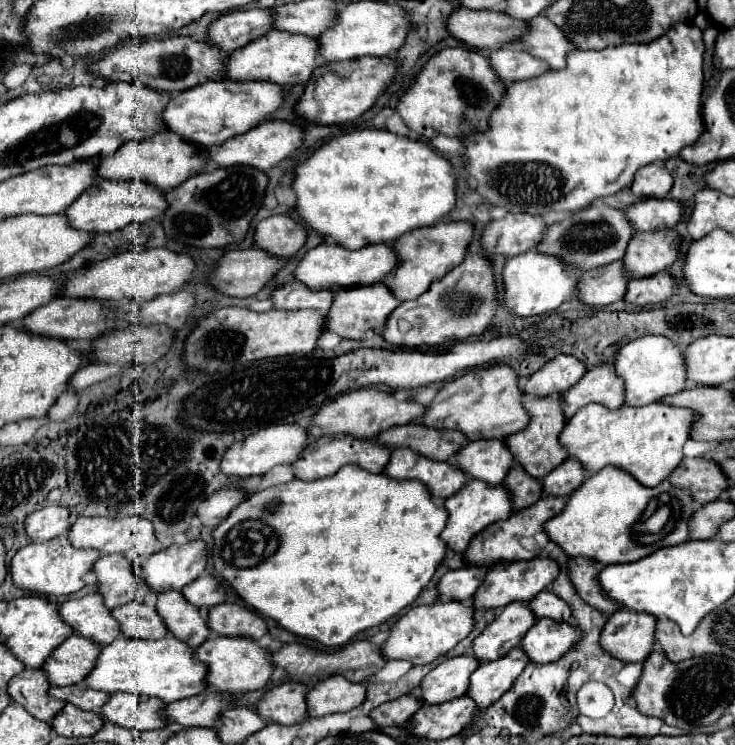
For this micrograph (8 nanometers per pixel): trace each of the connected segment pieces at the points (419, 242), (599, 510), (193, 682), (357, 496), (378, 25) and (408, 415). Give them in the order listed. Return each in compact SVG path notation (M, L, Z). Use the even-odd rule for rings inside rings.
M441 221L433 227L423 227L407 235L401 235L401 239L393 243L395 251L399 253L399 263L387 275L385 285L401 301L417 299L427 291L427 287L435 279L441 279L447 271L451 271L451 267L457 267L463 261L471 241L473 241L473 223L469 221Z
M605 467L603 471L597 471L595 475L589 475L589 477L587 477L587 481L585 481L585 483L583 483L581 487L577 487L577 489L575 489L575 493L571 493L571 495L569 495L569 499L567 499L567 503L565 503L565 507L563 507L563 511L561 511L561 515L557 515L557 517L553 517L553 519L549 519L549 521L545 523L545 531L547 531L547 537L549 537L551 541L555 541L555 543L557 543L557 545L559 545L559 547L561 547L561 549L563 549L563 551L565 551L565 553L569 555L569 557L587 557L587 559L593 559L593 561L597 561L599 565L611 565L611 563L631 563L631 561L635 561L635 559L641 559L643 555L649 555L651 551L657 551L659 547L667 547L667 545L677 545L677 543L681 543L681 541L687 541L687 539L689 539L689 529L687 529L687 521L689 521L689 517L691 517L691 513L693 513L693 509L695 509L695 503L693 503L693 499L691 499L691 495L689 495L689 493L687 493L685 489L677 489L677 487L673 487L673 485L671 485L669 481L663 481L663 483L661 483L661 485L657 485L657 487L643 487L643 485L639 485L639 483L637 483L637 481L635 481L635 479L633 479L631 475L627 475L627 473L623 473L623 471L619 471L619 469L615 469L615 467ZM667 495L669 495L671 499L679 499L679 503L681 503L681 517L675 517L675 511L673 511L673 505L671 505L671 507L669 507L669 509L671 509L671 515L669 515L669 521L665 523L665 527L663 527L661 531L657 531L657 533L641 533L641 531L635 531L635 523L637 523L637 521L641 519L641 513L645 511L645 507L647 507L647 505L655 505L655 503L657 503L655 499L659 499L659 503L661 503L661 501L663 501L663 503L667 503L667 501L665 501L665 497L667 497Z
M167 635L157 641L137 641L127 637L117 637L111 645L103 647L93 671L83 681L85 687L105 693L127 691L141 697L157 697L163 703L187 699L205 691L205 667L195 661L193 647L179 643L173 635Z
M341 467L327 479L293 479L283 485L267 487L239 503L213 531L211 559L215 573L233 587L243 605L275 619L297 637L317 641L325 647L341 647L357 633L387 621L417 599L445 557L445 543L439 537L445 523L447 511L433 503L423 483L397 483L383 473L371 475L359 467ZM249 519L269 525L277 545L271 557L247 569L237 569L221 559L221 547L227 531Z
M381 1L349 3L339 11L337 25L327 29L319 37L321 57L329 63L329 61L357 59L363 55L375 55L375 57L395 55L399 47L403 47L409 31L411 31L409 13L395 3L381 3Z
M357 389L351 393L343 393L337 399L323 405L313 421L309 423L309 439L319 439L323 435L351 435L355 439L373 439L381 431L387 431L395 425L407 425L411 421L417 421L425 413L425 407L413 401L397 401L393 395L377 391L377 389Z

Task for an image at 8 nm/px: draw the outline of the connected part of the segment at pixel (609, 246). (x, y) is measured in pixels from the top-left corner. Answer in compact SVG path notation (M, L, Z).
M605 205L587 207L583 211L571 213L559 223L551 223L551 227L547 227L545 231L543 241L535 249L539 253L559 255L563 261L587 271L587 269L603 267L617 259L623 259L623 253L627 249L631 235L635 235L635 229L631 227L631 223L627 223L625 211L605 207Z

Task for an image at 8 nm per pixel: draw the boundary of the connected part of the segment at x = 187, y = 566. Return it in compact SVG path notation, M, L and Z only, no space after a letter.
M189 541L183 547L167 547L141 565L137 565L139 577L153 593L181 591L195 581L207 563L207 547L203 541Z

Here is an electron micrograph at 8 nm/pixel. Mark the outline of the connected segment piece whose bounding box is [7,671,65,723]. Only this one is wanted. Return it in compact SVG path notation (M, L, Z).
M21 671L7 685L7 693L13 703L25 707L25 711L31 713L35 719L49 723L55 713L65 707L61 701L47 695L49 687L51 685L47 683L43 671Z

